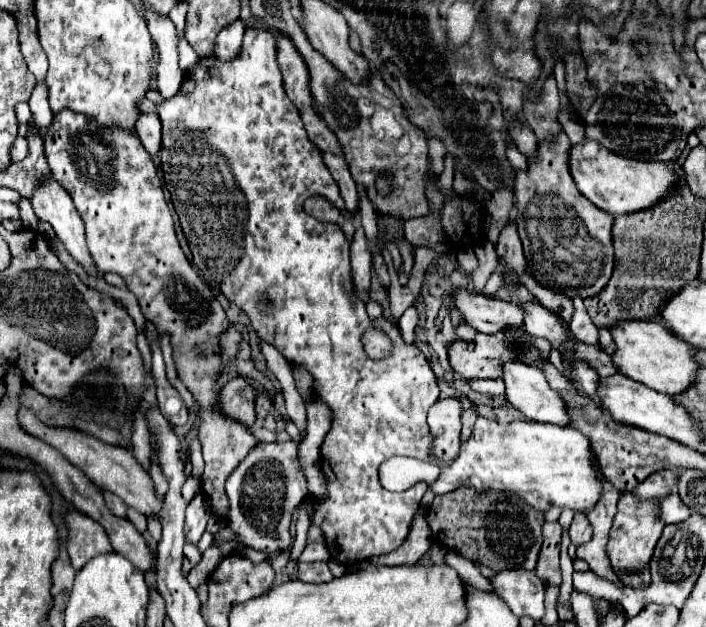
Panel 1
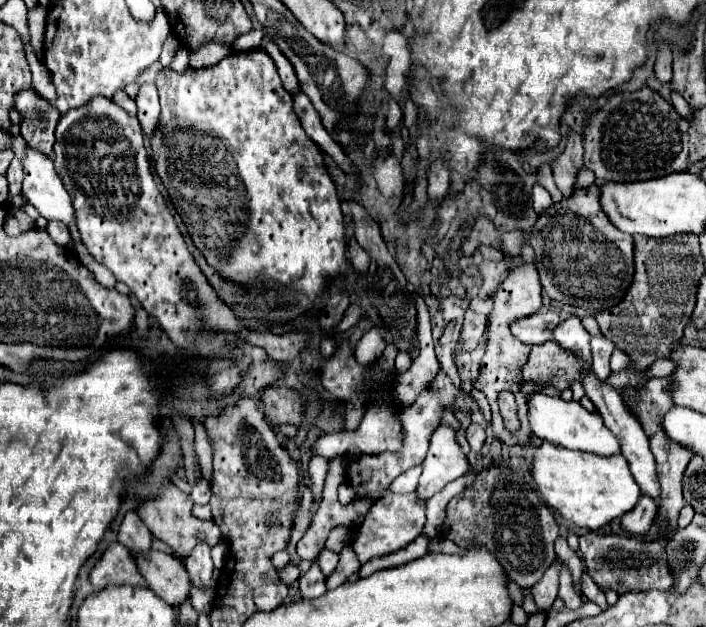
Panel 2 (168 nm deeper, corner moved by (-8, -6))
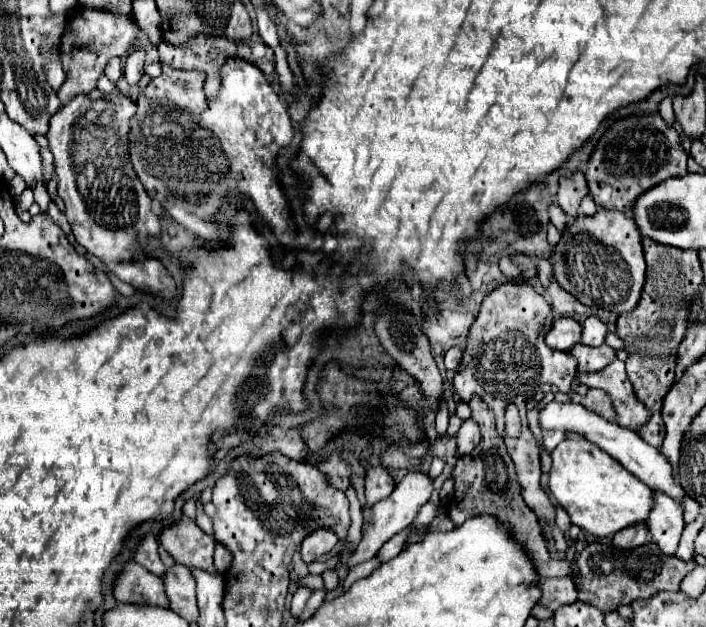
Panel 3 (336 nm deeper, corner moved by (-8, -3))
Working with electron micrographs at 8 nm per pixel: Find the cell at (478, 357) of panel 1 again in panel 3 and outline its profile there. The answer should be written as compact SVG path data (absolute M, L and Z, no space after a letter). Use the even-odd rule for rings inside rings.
M579 343L569 353L573 357L577 357L577 361L579 361L579 373L577 373L577 377L581 373L593 373L593 371L599 371L599 369L607 367L615 359L615 355L617 355L617 351L611 349L605 343L601 347L587 347L587 345Z

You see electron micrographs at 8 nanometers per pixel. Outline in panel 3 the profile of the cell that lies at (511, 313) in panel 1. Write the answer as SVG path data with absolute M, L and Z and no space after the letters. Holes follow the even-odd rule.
M557 319L555 325L547 331L547 345L551 349L567 351L571 345L577 345L581 341L581 325L575 319Z

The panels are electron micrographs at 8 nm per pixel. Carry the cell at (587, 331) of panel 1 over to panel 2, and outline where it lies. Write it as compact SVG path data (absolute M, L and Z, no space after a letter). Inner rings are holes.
M599 334L599 336L591 336L591 348L593 348L593 372L599 376L599 380L605 380L611 374L609 356L615 344L607 336Z

